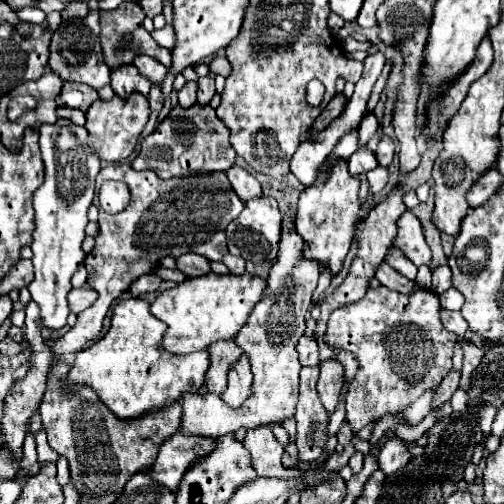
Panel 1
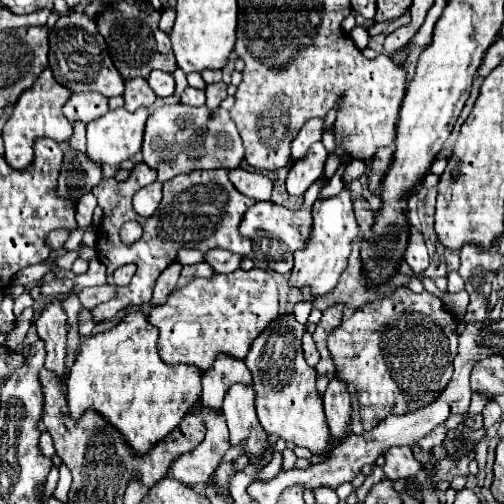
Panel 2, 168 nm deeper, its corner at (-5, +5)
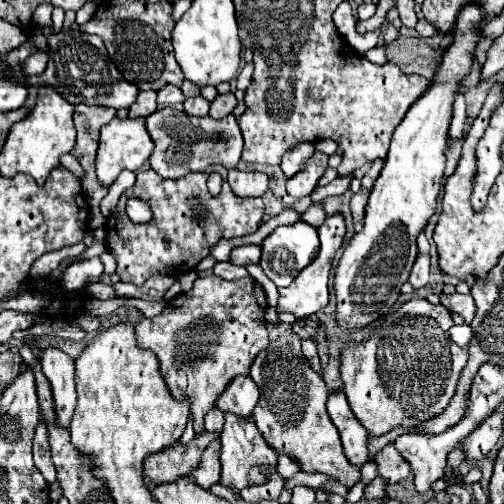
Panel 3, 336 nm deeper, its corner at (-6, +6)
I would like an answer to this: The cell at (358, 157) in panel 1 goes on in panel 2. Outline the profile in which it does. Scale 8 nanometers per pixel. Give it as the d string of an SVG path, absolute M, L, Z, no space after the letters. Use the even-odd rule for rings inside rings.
M355 159L355 161L345 169L343 181L345 181L345 183L351 183L353 179L359 179L365 171L367 171L367 163L365 163L365 161L361 161L361 159Z

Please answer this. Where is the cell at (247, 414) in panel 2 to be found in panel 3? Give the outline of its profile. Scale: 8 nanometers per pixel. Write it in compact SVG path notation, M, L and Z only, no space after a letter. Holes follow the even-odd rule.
M226 414L226 424L224 424L224 430L220 434L220 440L222 440L222 454L220 454L222 478L220 478L220 482L226 488L234 490L236 494L246 486L266 484L270 480L272 472L276 472L278 454L264 442L264 438L260 436L252 418L242 420L234 414Z

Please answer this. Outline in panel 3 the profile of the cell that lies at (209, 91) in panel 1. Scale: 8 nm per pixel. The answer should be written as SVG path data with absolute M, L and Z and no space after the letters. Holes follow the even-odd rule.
M228 92L228 94L218 94L218 98L212 102L212 106L210 106L210 116L214 118L214 120L222 120L222 116L226 116L226 114L232 114L232 110L238 106L238 100L234 98L234 94L232 92Z

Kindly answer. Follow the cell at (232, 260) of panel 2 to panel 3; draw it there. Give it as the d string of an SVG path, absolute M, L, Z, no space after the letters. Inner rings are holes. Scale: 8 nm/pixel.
M240 246L232 250L230 262L238 264L238 266L250 266L250 264L258 264L262 256L262 248L260 246Z

